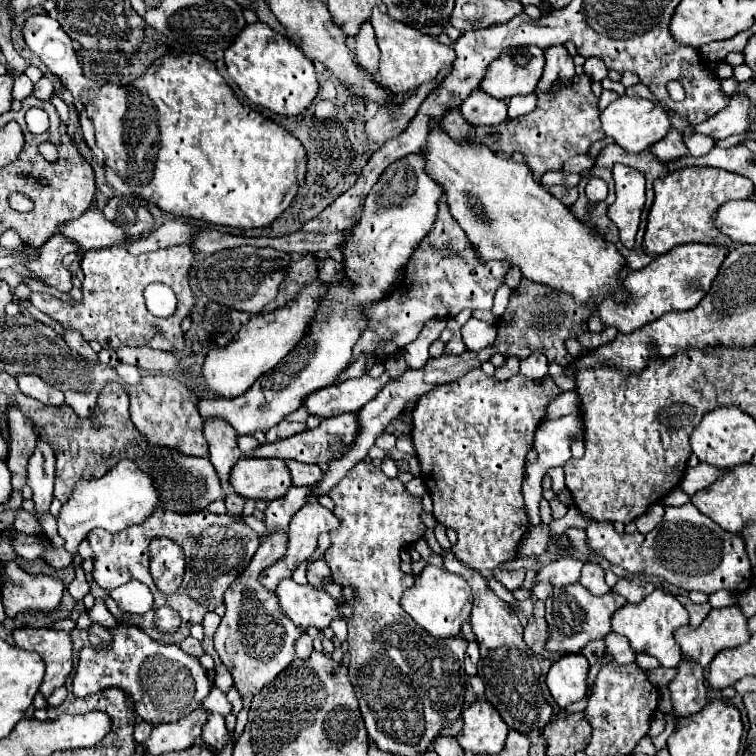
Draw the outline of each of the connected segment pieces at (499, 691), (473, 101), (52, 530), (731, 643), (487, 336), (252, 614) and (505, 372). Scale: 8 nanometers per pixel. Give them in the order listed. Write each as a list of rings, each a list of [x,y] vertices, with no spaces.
[[[443,550],[443,566],[449,572],[463,576],[473,590],[473,610],[471,610],[471,628],[477,636],[481,660],[479,660],[479,678],[485,684],[485,698],[499,710],[505,724],[521,734],[529,730],[543,730],[551,720],[551,706],[545,702],[539,686],[541,666],[537,656],[523,642],[523,626],[515,614],[515,610],[495,596],[495,592],[487,586],[487,580],[467,566],[463,566],[451,552]]]
[[[475,88],[461,104],[463,118],[473,126],[497,126],[507,120],[507,102],[491,98],[487,92]]]
[[[47,513],[41,517],[40,524],[49,542],[56,548],[63,548],[64,540],[57,532],[56,518],[51,513]]]
[[[729,606],[729,608],[721,608],[721,610],[711,610],[699,628],[681,626],[681,628],[675,632],[675,640],[679,642],[683,654],[685,654],[687,658],[699,662],[701,666],[709,666],[709,662],[715,658],[717,652],[727,650],[727,648],[735,648],[735,646],[739,646],[739,644],[745,644],[749,638],[751,638],[751,632],[747,630],[747,618],[745,618],[743,612],[739,610],[739,606]]]
[[[469,318],[461,328],[461,336],[463,336],[467,350],[477,352],[477,350],[483,350],[495,342],[497,326],[481,322],[477,318]]]
[[[273,530],[257,548],[243,574],[225,592],[225,616],[215,632],[215,652],[229,668],[239,696],[245,700],[261,692],[295,658],[295,640],[303,634],[281,610],[277,596],[261,586],[259,574],[287,552],[287,530]]]
[[[507,358],[505,364],[495,370],[493,376],[495,376],[497,380],[509,380],[509,378],[515,376],[517,372],[519,372],[519,360],[517,360],[517,358]]]

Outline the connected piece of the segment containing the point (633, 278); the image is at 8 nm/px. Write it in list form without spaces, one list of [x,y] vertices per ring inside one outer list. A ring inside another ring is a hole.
[[[681,244],[669,250],[667,254],[657,256],[649,266],[631,272],[623,280],[623,286],[631,296],[627,306],[615,304],[611,298],[603,302],[601,318],[605,326],[615,326],[619,332],[629,334],[631,330],[637,330],[671,310],[695,308],[701,302],[701,298],[709,292],[711,282],[717,276],[725,256],[727,248],[715,244]]]

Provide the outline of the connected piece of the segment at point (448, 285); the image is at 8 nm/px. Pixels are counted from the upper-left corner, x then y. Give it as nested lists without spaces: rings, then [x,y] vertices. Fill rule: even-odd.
[[[441,200],[437,220],[429,234],[413,250],[399,290],[393,292],[393,298],[381,298],[379,302],[371,304],[371,314],[367,314],[369,322],[361,334],[359,344],[355,344],[351,364],[357,362],[359,356],[365,356],[365,370],[369,372],[371,366],[383,364],[389,356],[403,350],[397,346],[407,346],[413,342],[427,320],[453,318],[465,308],[491,310],[495,290],[503,284],[507,270],[507,262],[501,260],[479,262],[465,232],[449,214],[447,202]]]

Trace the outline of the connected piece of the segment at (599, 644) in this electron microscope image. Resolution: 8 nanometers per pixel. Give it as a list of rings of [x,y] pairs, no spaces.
[[[595,640],[595,642],[589,642],[589,644],[587,644],[583,650],[579,650],[577,654],[585,656],[585,658],[589,660],[589,664],[595,664],[595,662],[601,658],[603,650],[605,650],[605,642],[603,642],[603,640]]]

